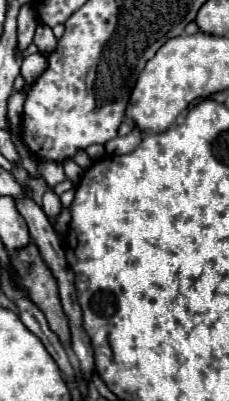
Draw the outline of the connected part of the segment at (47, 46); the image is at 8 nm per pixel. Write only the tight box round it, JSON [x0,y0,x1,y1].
[33,23,57,55]

